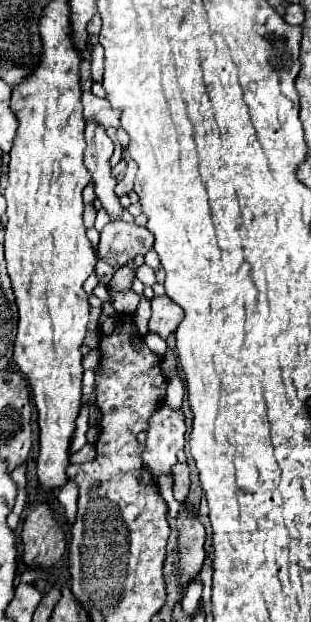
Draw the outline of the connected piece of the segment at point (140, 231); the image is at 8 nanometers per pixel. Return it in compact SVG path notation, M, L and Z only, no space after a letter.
M110 222L100 232L98 254L110 266L120 268L138 254L152 250L154 236L148 228L140 228L134 222Z

